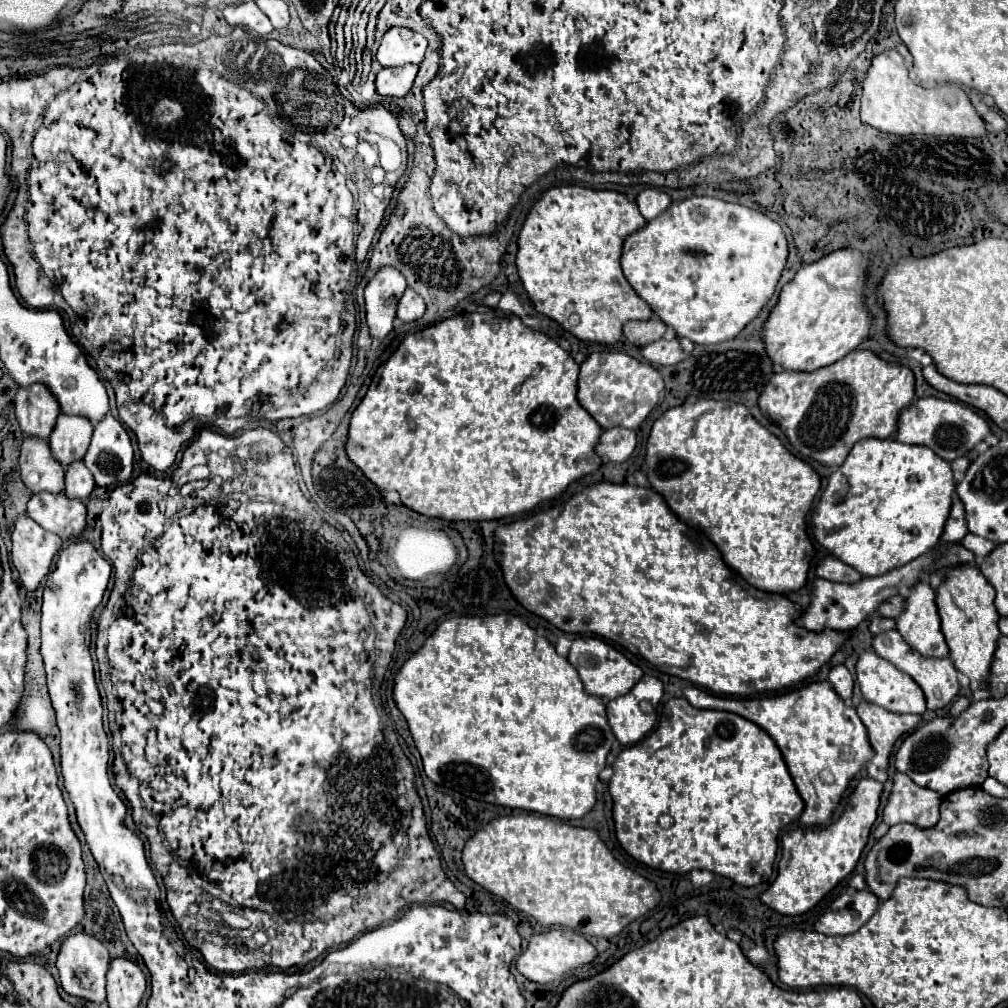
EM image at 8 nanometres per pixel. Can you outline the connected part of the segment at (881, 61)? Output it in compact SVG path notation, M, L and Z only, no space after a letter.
M884 50L872 58L862 80L860 96L862 122L890 134L926 134L926 136L984 136L984 120L970 104L966 92L956 84L922 88L914 84L896 50Z

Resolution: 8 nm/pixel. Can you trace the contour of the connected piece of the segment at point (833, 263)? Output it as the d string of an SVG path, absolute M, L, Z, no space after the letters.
M850 248L836 250L814 264L802 266L796 272L796 276L782 286L776 306L770 310L766 322L762 324L762 342L766 346L768 358L774 364L782 366L784 370L814 372L822 366L834 364L836 360L844 358L848 352L856 350L858 344L868 336L870 320L872 320L864 308L864 296L862 296L864 274L866 274L866 256Z

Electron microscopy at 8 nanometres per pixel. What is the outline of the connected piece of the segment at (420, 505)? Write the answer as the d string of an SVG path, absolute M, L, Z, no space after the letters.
M474 311L469 315L458 314L448 320L436 322L422 332L408 334L394 350L394 354L384 364L380 364L378 374L378 386L374 388L374 384L370 384L366 396L352 412L346 440L346 456L356 468L364 472L370 482L374 482L380 490L386 492L396 490L400 494L402 504L418 514L424 514L428 518L470 522L498 520L502 516L506 518L524 514L534 510L540 502L560 496L568 488L568 484L586 474L596 472L602 466L602 460L598 458L598 454L594 454L594 442L598 442L598 434L602 434L602 428L590 418L590 414L586 414L586 410L582 410L582 406L578 406L578 400L574 398L578 364L552 338L524 326L518 316L502 316L494 311Z

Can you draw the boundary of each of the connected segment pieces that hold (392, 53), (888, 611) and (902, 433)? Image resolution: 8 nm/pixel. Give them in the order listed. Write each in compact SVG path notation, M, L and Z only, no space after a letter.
M390 28L378 46L376 58L382 66L420 64L426 52L426 38L410 28Z
M892 596L886 604L882 602L876 612L884 618L896 618L902 612L902 606L904 606L904 598L902 596Z
M916 398L908 408L904 408L898 416L898 428L896 428L896 438L902 444L918 444L918 446L928 446L934 450L940 458L956 460L968 450L972 450L980 440L990 436L992 430L988 422L974 412L970 406L954 402L954 400L942 400L942 398Z

